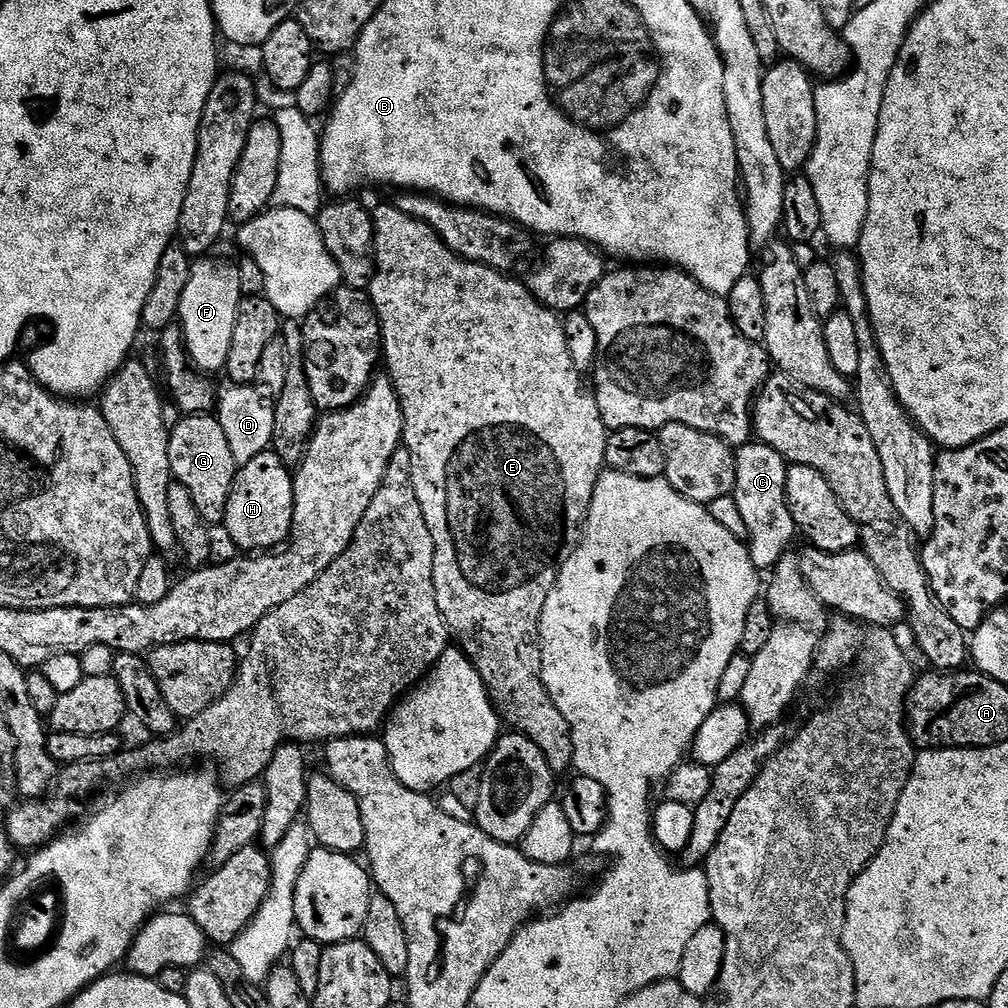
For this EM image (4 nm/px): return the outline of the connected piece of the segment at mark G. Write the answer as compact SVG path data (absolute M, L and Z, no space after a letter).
M215 415L184 416L171 431L170 438L170 470L175 483L186 486L194 504L198 506L198 514L209 526L223 525L226 518L226 506L230 502L230 490L234 486L238 466L234 462L234 453L230 450L230 442L226 439L226 430L222 430L219 419Z

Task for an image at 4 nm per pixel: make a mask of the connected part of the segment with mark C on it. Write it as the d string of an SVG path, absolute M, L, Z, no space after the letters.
M759 442L739 445L735 453L736 488L733 496L738 504L738 510L741 511L742 520L747 526L751 561L754 562L757 571L768 572L789 553L788 546L798 534L786 498L786 474L789 465L784 456Z

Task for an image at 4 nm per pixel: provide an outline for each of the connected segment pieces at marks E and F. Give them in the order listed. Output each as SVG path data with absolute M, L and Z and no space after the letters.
M388 202L378 205L377 208L373 207L371 214L376 235L376 273L372 285L366 291L372 297L372 305L380 319L382 360L402 406L402 444L410 454L412 481L418 494L418 506L422 506L422 518L426 518L426 526L434 538L434 590L438 610L448 623L451 639L478 670L501 721L511 731L520 732L530 738L530 742L534 742L534 746L542 750L552 773L560 774L573 767L574 742L570 726L566 718L562 718L562 710L554 706L542 682L540 619L542 606L546 606L546 598L550 598L550 590L560 573L562 557L566 552L564 543L575 528L577 531L583 525L598 478L605 471L606 442L610 429L602 422L595 395L589 389L588 392L584 389L585 377L570 358L570 346L566 342L561 317L550 311L545 304L536 301L529 292L527 283L520 281L519 284L512 280L516 278L511 275L454 254L454 250L450 250L446 242L442 242L442 238L438 238L438 234L430 230L430 226L426 226L426 222L418 222L418 218L402 214L402 210L398 210L395 203Z
M212 258L197 259L192 265L190 282L186 282L186 290L182 290L178 323L184 331L184 345L193 364L205 374L220 374L224 372L230 354L234 318L242 299L240 270L235 263L208 259Z

